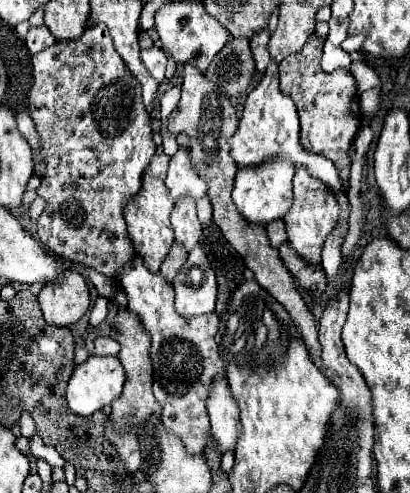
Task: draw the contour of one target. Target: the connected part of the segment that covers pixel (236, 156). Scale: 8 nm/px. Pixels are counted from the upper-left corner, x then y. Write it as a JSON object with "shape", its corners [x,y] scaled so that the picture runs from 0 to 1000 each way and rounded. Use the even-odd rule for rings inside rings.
{"shape":[[[659,124],[644,160],[629,168],[629,176],[620,176],[600,201],[595,213],[595,233],[585,241],[580,266],[571,270],[571,278],[561,282],[561,314],[576,327],[580,339],[629,339],[649,327],[663,323],[702,323],[712,327],[722,339],[746,339],[746,347],[785,367],[820,400],[824,416],[829,416],[829,440],[824,452],[844,456],[849,448],[849,400],[834,383],[824,347],[815,339],[815,331],[805,331],[795,318],[776,318],[771,310],[746,310],[727,286],[727,233],[717,221],[717,205],[683,189],[678,176],[678,132],[668,124]]]}

